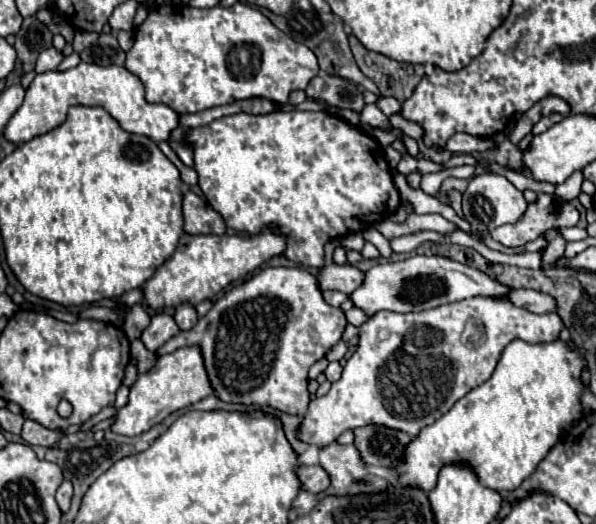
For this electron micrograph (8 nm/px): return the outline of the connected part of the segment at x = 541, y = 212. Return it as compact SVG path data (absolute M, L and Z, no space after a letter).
M539 193L533 203L527 205L521 221L501 225L493 229L491 237L505 247L523 247L523 243L535 241L549 229L575 227L579 223L579 211L557 195Z

